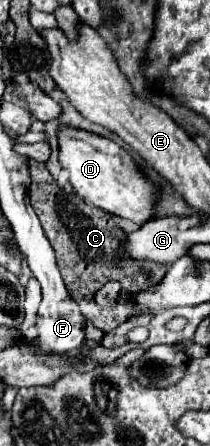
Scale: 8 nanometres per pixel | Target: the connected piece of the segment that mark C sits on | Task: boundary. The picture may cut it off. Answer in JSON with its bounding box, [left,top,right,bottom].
[30,161,168,333]

